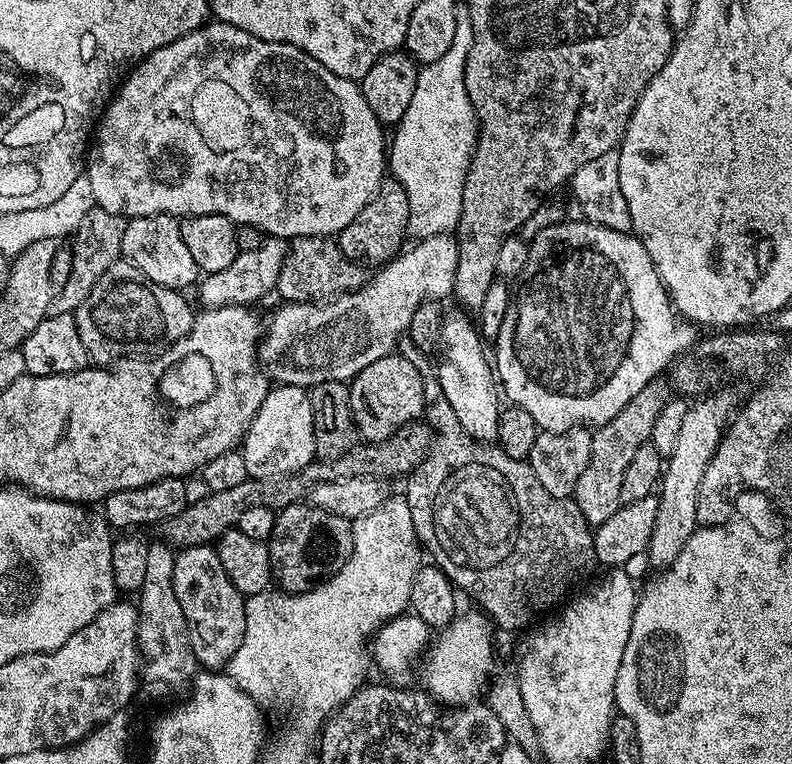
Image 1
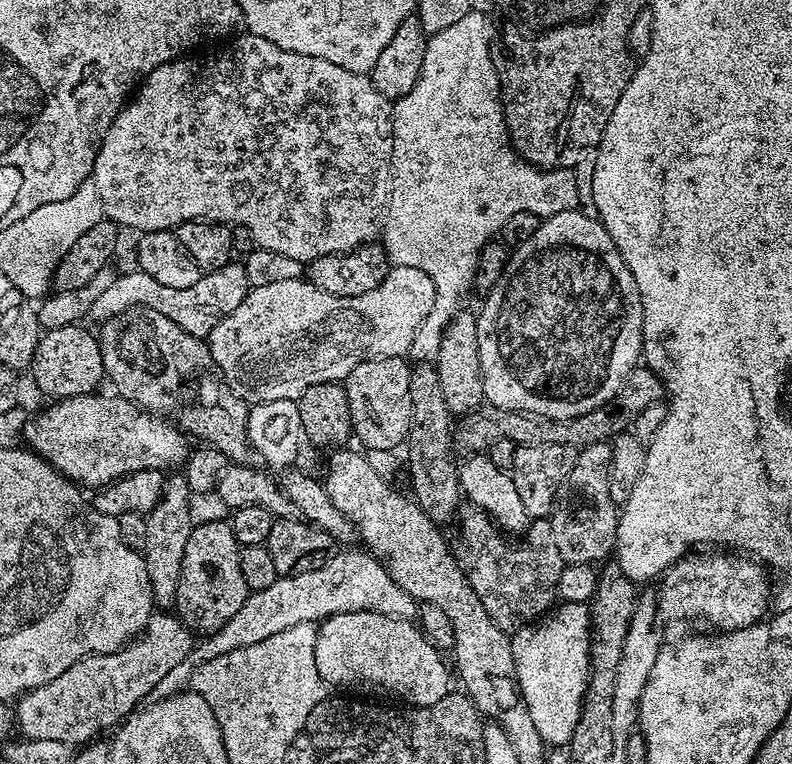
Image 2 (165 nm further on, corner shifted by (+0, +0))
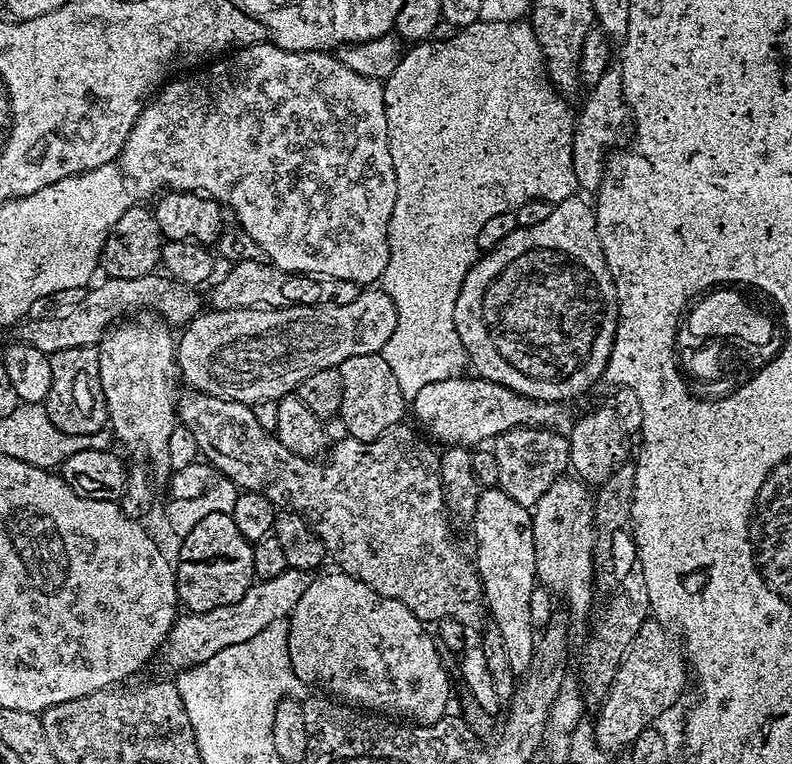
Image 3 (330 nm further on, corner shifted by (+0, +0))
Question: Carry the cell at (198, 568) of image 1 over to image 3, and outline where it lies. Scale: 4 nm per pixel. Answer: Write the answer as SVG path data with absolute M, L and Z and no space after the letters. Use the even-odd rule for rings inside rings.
M227 512L209 514L190 530L180 541L180 561L175 561L176 594L181 605L184 604L189 613L199 614L218 610L218 606L230 606L230 602L238 602L250 590L254 583L256 571L254 570L254 554L252 544L234 526L234 518Z

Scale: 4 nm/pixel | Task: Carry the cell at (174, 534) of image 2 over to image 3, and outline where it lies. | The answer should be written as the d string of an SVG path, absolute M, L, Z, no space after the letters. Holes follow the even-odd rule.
M125 319L109 328L104 339L98 345L102 394L106 394L108 403L108 423L118 437L119 443L124 443L130 451L137 452L142 459L149 460L149 462L144 462L151 465L151 475L157 481L164 482L169 479L171 469L170 454L168 453L170 434L174 434L178 423L178 391L176 392L176 380L178 384L176 346L178 340L173 329L163 319L132 319Z

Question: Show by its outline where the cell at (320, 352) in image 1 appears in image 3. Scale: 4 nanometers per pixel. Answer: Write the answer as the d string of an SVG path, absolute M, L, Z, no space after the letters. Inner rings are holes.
M372 286L361 291L354 302L346 306L317 304L292 308L231 308L230 310L201 311L199 316L183 325L176 346L176 363L179 375L188 383L189 389L205 392L223 400L233 400L253 406L263 400L280 400L295 393L310 374L327 368L339 369L346 358L358 354L383 353L390 334L394 334L396 325L396 307L390 297L379 287Z

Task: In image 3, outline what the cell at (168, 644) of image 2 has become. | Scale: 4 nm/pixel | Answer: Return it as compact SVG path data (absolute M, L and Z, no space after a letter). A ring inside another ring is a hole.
M288 568L278 578L256 580L250 590L238 602L230 602L230 606L218 606L218 610L199 614L184 614L172 625L162 645L162 657L175 670L193 668L196 664L206 662L206 658L214 658L218 650L226 650L226 646L238 646L238 642L250 642L254 634L262 634L270 622L291 617L294 606L298 606L298 598L306 594L306 586L310 586L313 577L309 573Z

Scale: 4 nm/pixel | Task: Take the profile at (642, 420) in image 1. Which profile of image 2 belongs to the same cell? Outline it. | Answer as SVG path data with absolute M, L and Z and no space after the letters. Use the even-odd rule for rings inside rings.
M598 440L583 445L573 457L570 474L562 482L550 513L549 524L567 563L595 563L613 551L619 520L618 505L609 492L609 462L612 447L609 441Z

